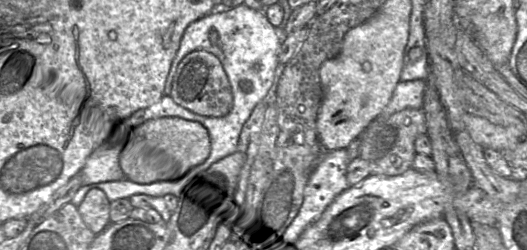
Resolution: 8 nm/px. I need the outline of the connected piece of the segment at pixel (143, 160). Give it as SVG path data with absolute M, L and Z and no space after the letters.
M163 117L137 129L121 152L124 177L138 184L153 183L189 173L201 166L211 151L207 129L198 122Z

